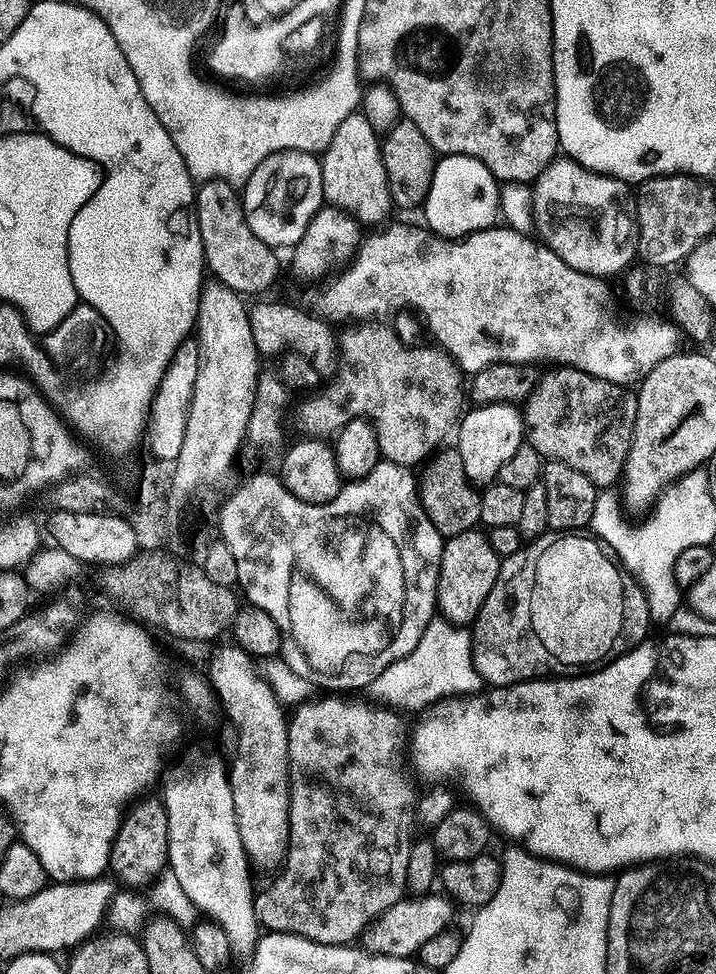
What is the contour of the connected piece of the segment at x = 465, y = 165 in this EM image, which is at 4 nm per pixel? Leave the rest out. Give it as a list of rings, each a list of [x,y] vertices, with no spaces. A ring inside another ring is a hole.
[[[441,155],[422,205],[423,212],[423,223],[432,231],[448,240],[459,240],[497,223],[500,216],[500,184],[490,170],[478,162],[478,158]]]

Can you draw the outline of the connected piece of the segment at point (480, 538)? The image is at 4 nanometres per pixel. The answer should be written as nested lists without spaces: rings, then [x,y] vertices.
[[[473,530],[447,537],[442,550],[442,562],[436,587],[436,607],[439,615],[451,624],[471,625],[475,620],[486,594],[494,590],[494,582],[500,573],[502,557],[490,546],[483,531]]]

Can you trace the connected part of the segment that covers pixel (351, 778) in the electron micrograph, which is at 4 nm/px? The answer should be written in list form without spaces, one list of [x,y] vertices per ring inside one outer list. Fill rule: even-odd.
[[[337,695],[326,700],[314,698],[305,702],[291,713],[288,721],[288,785],[290,786],[290,810],[288,811],[288,853],[279,869],[276,881],[265,892],[257,891],[256,917],[261,925],[270,932],[289,932],[302,938],[310,938],[314,942],[323,944],[351,945],[352,940],[361,935],[372,921],[376,920],[390,906],[405,899],[408,892],[406,882],[406,865],[410,858],[410,850],[414,843],[412,828],[414,829],[414,813],[417,805],[417,793],[412,793],[410,785],[404,781],[404,776],[395,768],[395,748],[400,744],[400,720],[395,711],[375,703],[359,704],[356,700],[338,700]]]

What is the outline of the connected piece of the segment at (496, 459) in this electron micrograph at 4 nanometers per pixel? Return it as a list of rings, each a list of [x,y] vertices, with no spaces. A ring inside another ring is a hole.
[[[481,404],[469,407],[459,421],[458,432],[459,428],[458,447],[462,454],[462,467],[466,469],[468,481],[477,486],[493,483],[499,477],[502,465],[526,440],[524,418],[521,409],[515,404]]]

